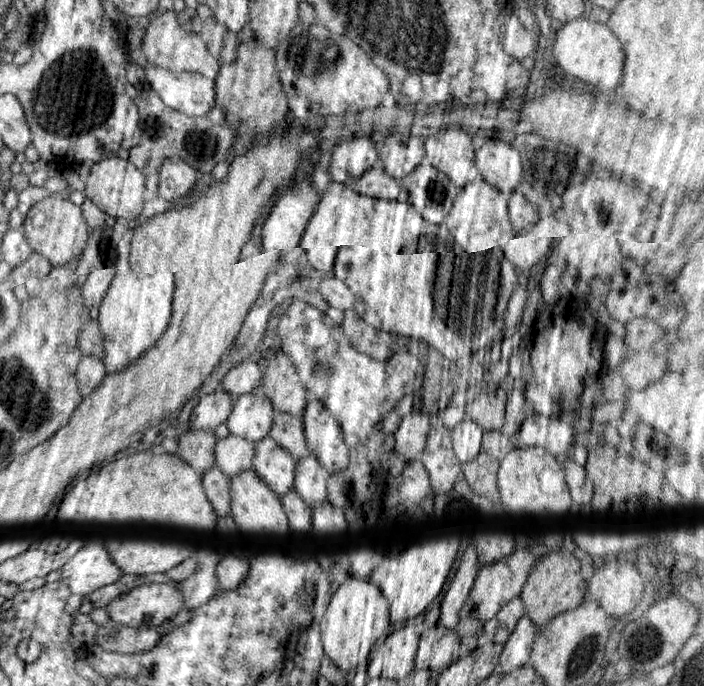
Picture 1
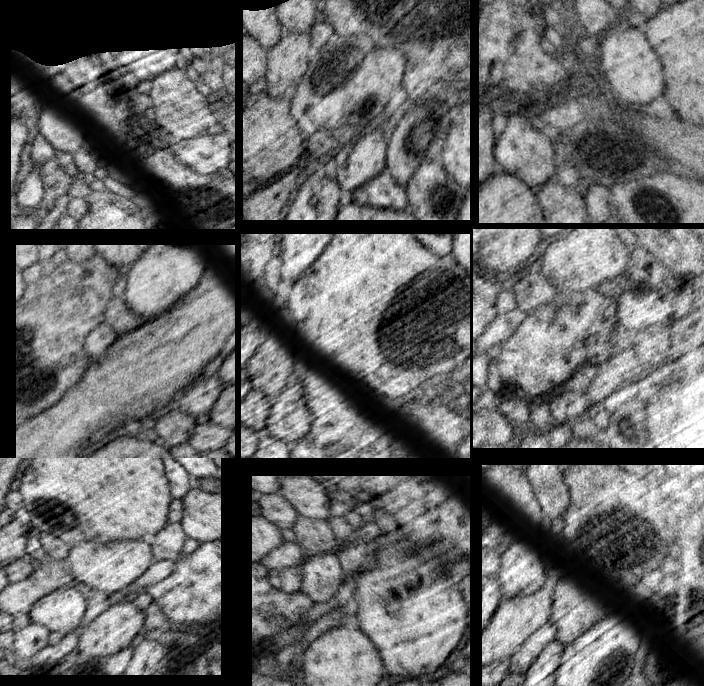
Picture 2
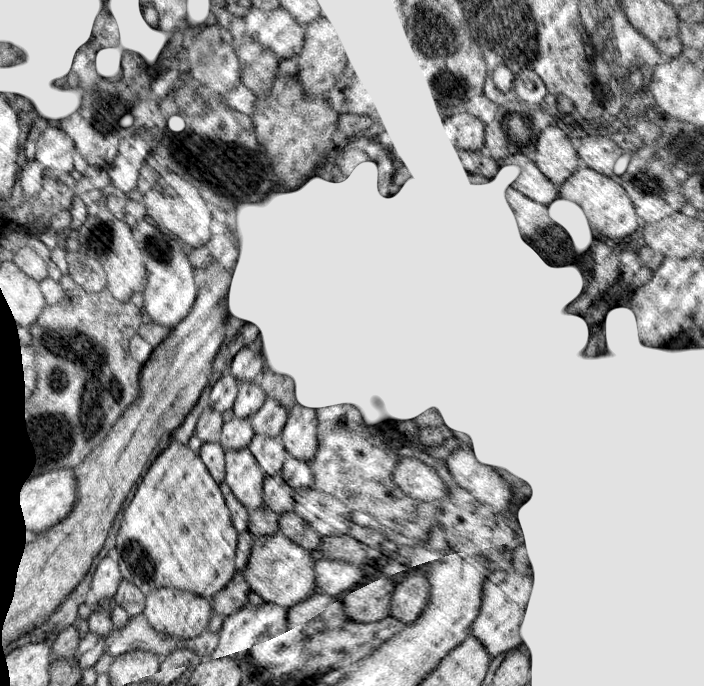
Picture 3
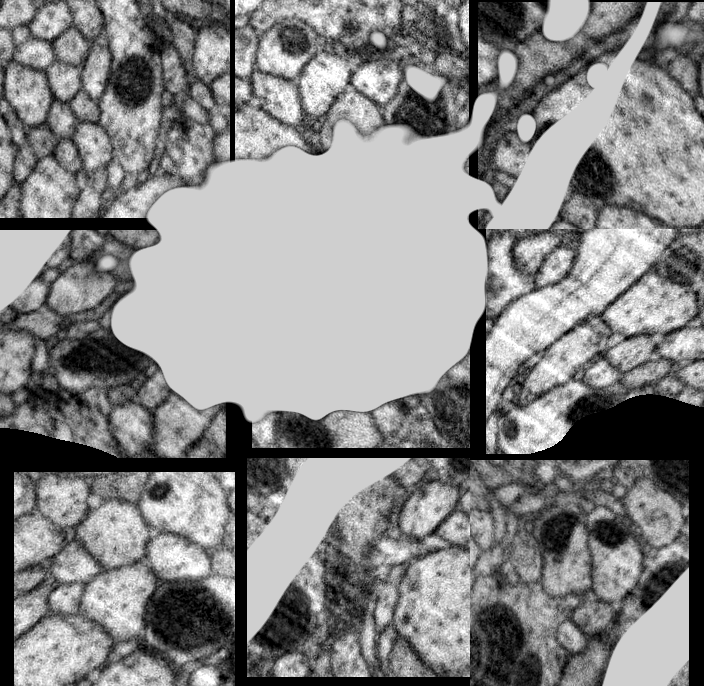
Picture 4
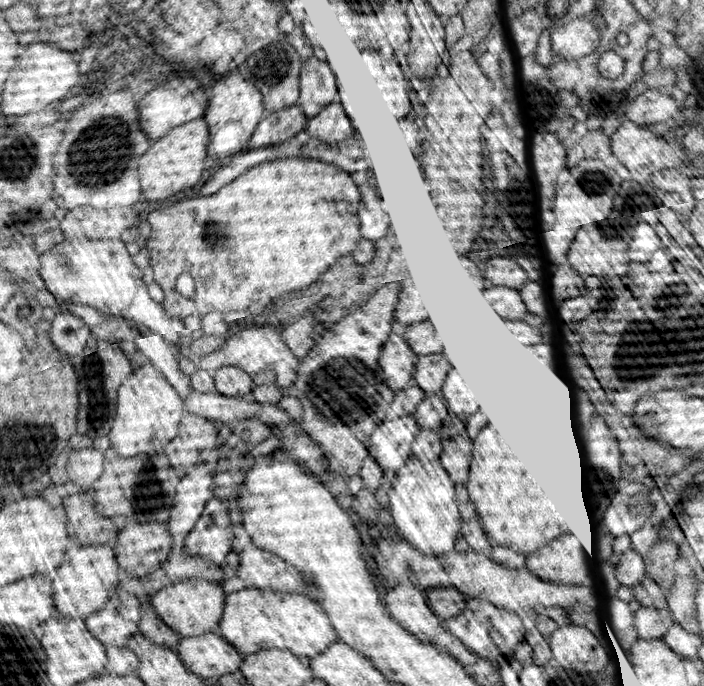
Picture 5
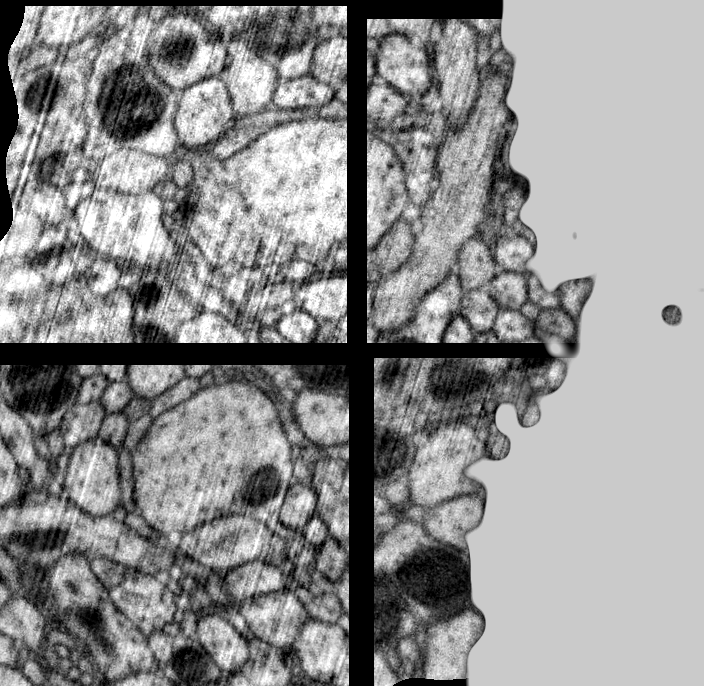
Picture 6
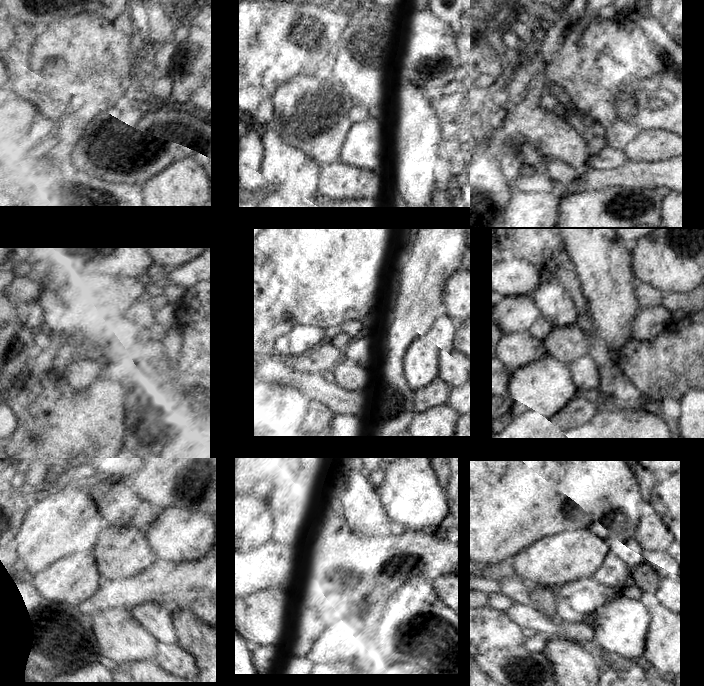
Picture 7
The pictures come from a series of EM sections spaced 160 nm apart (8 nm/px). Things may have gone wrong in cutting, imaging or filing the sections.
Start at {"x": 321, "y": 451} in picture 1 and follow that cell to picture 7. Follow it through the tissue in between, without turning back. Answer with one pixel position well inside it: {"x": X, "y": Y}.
{"x": 420, "y": 368}

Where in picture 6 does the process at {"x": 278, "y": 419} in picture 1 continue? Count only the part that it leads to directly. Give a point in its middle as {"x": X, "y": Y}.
{"x": 477, "y": 309}

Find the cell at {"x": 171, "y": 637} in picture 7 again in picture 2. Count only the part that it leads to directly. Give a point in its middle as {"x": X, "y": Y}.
{"x": 525, "y": 655}

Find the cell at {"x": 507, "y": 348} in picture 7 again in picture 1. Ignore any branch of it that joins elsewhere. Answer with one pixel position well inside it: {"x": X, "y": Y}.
{"x": 232, "y": 454}

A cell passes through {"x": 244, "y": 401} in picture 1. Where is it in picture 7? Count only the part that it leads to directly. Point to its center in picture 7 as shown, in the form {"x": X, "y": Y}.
{"x": 514, "y": 313}

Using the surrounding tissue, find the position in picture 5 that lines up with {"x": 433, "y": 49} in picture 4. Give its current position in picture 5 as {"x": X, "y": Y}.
{"x": 109, "y": 89}

